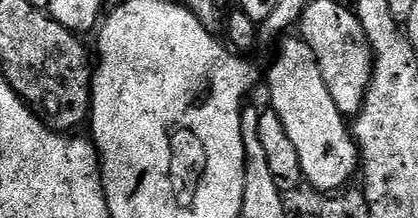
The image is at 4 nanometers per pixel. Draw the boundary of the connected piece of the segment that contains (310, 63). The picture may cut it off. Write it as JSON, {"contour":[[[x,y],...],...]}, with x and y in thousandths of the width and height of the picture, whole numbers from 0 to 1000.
{"contour":[[[703,165],[706,174],[687,174],[667,211],[667,252],[658,266],[658,289],[648,303],[648,326],[636,326],[634,376],[639,358],[639,413],[648,427],[648,468],[644,468],[646,500],[656,505],[663,532],[672,532],[672,569],[682,569],[682,610],[691,619],[691,647],[711,674],[711,716],[720,734],[720,789],[730,821],[732,849],[744,849],[754,872],[782,872],[773,881],[799,881],[806,872],[818,872],[833,849],[830,835],[840,812],[852,812],[854,784],[864,761],[864,729],[859,716],[859,679],[844,628],[842,601],[835,592],[833,564],[830,578],[825,564],[825,532],[806,495],[806,477],[797,477],[797,440],[787,440],[787,404],[778,404],[778,367],[768,367],[768,330],[763,326],[763,298],[758,275],[749,257],[749,220],[739,220],[739,202],[730,202],[722,183],[722,170]]]}

